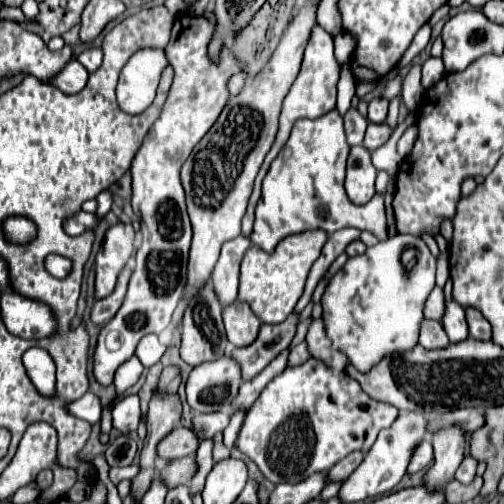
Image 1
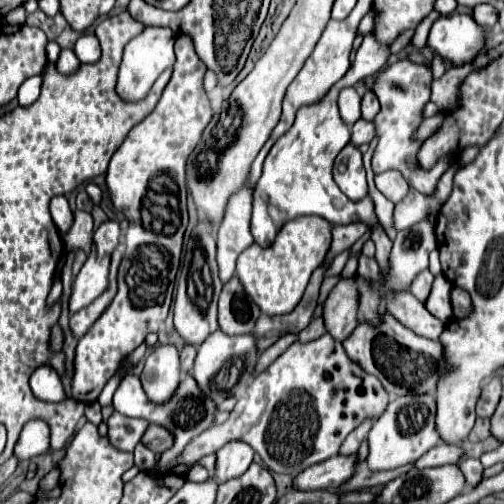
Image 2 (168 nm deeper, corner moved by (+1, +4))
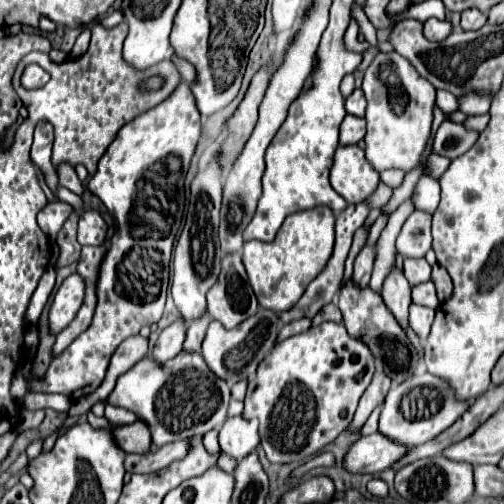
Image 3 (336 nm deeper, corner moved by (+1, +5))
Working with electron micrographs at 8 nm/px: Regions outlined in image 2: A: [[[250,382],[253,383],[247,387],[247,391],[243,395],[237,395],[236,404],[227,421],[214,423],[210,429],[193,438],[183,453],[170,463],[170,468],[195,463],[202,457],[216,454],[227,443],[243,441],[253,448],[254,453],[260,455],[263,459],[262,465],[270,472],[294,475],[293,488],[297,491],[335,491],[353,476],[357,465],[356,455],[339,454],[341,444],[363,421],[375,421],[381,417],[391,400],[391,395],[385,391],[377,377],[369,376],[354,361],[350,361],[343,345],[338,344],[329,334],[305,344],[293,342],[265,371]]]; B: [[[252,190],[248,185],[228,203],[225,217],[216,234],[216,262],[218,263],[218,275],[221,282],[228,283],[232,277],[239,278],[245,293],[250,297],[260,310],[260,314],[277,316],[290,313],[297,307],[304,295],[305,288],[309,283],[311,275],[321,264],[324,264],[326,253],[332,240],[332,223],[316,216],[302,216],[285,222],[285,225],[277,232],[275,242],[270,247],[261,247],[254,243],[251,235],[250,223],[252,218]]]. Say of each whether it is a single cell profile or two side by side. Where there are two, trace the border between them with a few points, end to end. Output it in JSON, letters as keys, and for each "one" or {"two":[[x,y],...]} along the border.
{"A":{"two":[[338,454],[304,468],[295,476]]},"B":{"two":[[253,242],[237,257],[235,261],[235,275]]}}

